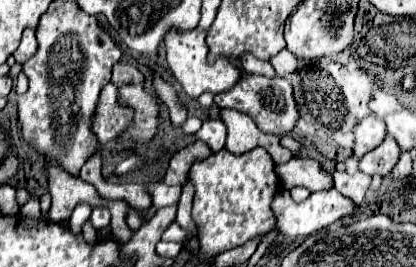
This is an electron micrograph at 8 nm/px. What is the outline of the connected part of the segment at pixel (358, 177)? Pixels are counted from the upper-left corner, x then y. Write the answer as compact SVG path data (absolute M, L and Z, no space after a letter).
M360 170L354 172L354 174L334 172L334 188L336 188L342 196L354 200L356 206L362 204L364 194L366 194L366 190L368 190L368 186L370 186L370 180L372 180L372 178L370 178L368 174L364 174L364 172L360 172Z

